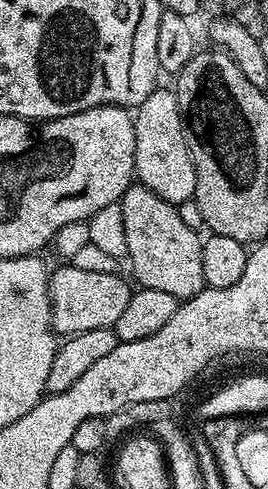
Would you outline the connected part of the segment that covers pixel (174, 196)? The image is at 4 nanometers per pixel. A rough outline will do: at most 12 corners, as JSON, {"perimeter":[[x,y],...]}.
{"perimeter":[[174,90],[145,97],[135,121],[135,179],[176,205],[195,166]]}

